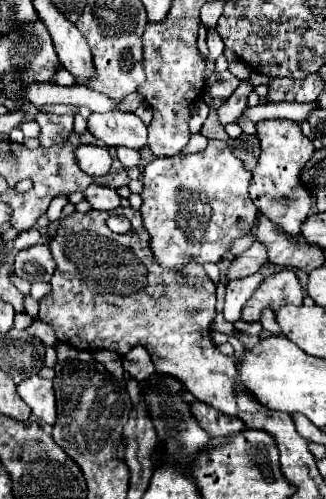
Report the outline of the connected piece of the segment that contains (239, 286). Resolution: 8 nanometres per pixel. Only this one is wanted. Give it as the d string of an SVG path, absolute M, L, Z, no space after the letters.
M254 273L250 277L228 281L228 285L226 285L226 299L224 299L224 317L226 317L226 321L234 323L234 321L240 319L242 307L254 295L254 291L258 289L260 281L264 281L262 273Z

